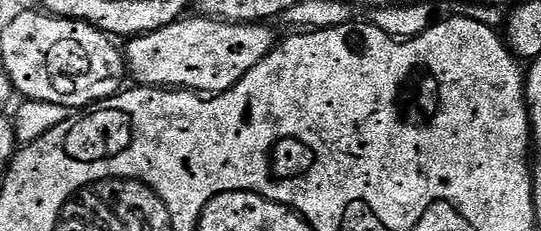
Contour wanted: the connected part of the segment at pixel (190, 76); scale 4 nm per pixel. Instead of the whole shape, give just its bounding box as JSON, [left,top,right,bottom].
[126,17,278,93]

